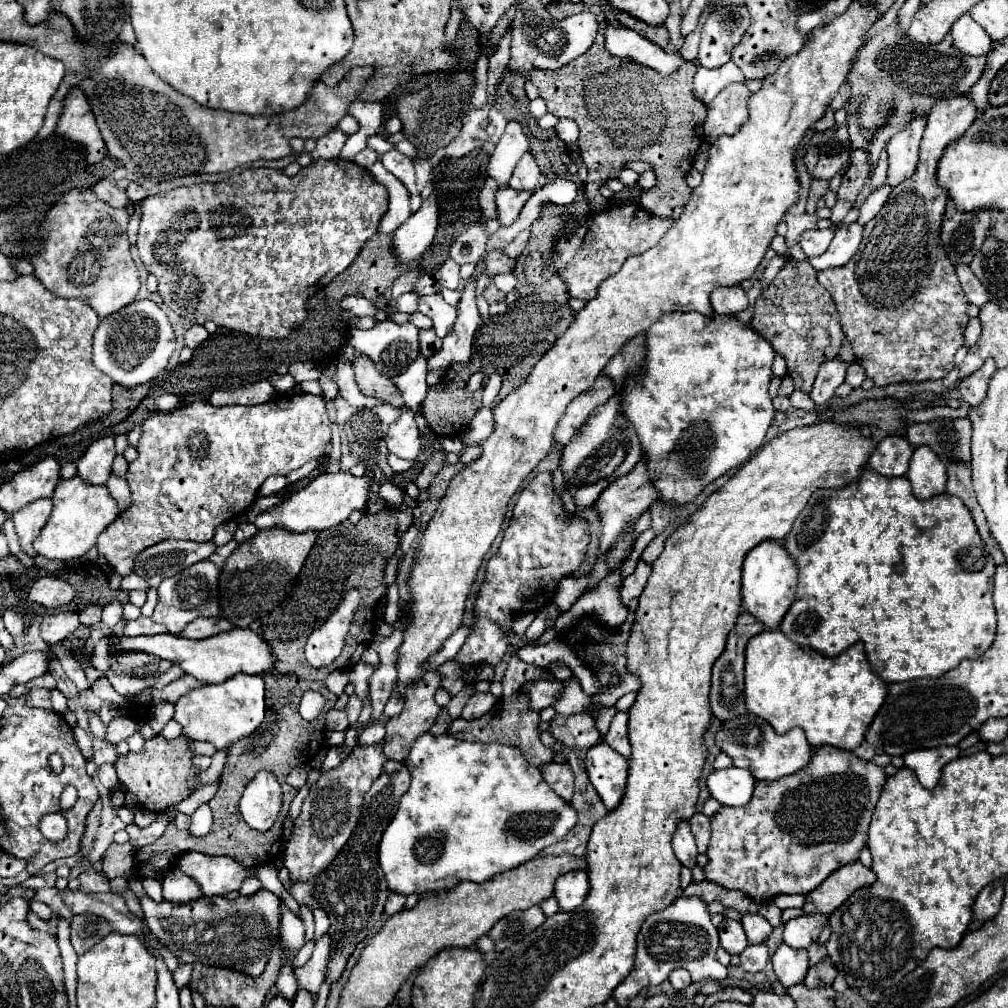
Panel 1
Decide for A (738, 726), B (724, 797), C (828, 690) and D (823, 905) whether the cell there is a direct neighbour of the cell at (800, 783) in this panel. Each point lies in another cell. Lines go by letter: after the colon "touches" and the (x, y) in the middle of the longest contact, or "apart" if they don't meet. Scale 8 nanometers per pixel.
A: touches (799, 770)
B: touches (746, 803)
C: touches (834, 746)
D: touches (829, 874)

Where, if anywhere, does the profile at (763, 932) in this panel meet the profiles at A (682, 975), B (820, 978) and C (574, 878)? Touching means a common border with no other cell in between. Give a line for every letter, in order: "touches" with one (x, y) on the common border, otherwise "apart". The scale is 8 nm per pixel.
A: apart
B: apart
C: apart

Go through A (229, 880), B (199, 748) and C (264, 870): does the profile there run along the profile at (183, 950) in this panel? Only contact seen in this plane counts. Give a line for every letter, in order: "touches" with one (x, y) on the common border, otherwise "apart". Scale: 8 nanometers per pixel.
A: touches (213, 897)
B: apart
C: touches (273, 893)

